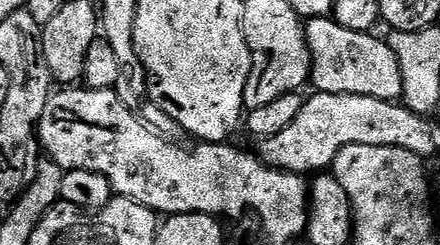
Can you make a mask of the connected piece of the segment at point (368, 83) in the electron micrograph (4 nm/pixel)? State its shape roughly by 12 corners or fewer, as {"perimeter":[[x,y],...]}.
{"perimeter":[[307,20],[319,92],[402,100],[385,39]]}

